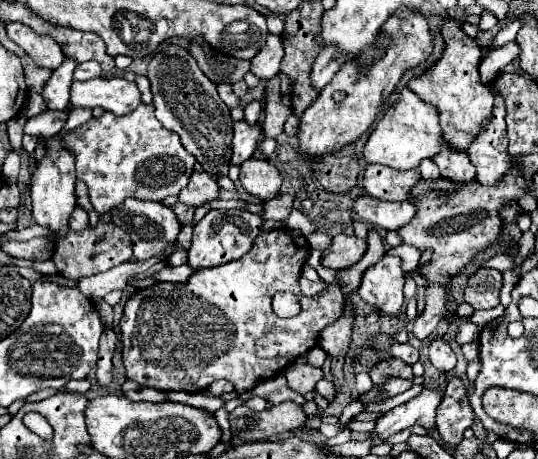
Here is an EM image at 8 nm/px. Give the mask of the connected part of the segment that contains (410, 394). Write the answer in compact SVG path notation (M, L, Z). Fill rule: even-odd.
M424 384L420 385L413 385L409 390L394 396L392 398L389 398L388 400L380 403L370 403L368 401L362 401L362 413L372 413L372 412L387 412L394 407L403 404L410 399L414 398L422 389L425 387Z

